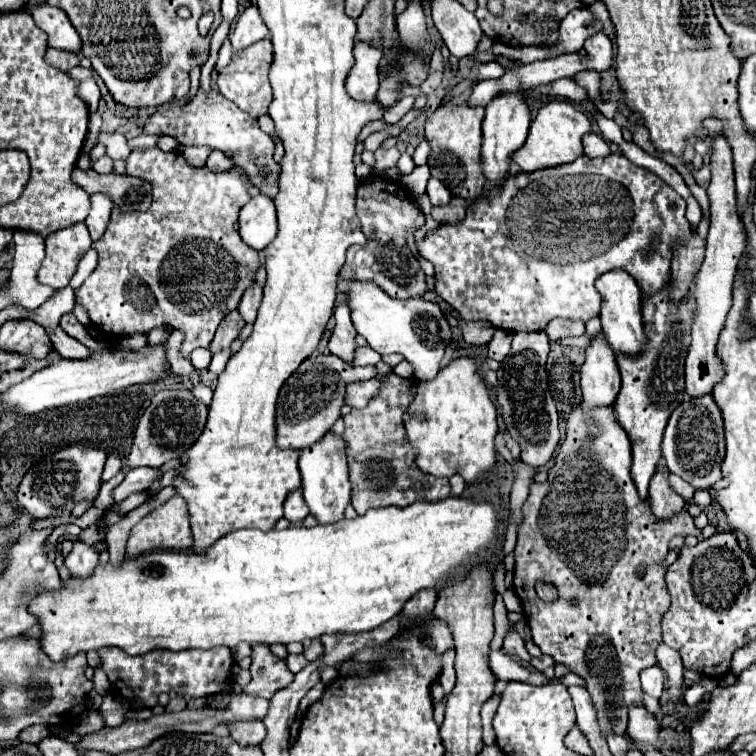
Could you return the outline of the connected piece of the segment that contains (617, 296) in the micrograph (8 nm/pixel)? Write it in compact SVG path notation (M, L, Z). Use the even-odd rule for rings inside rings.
M610 270L596 280L596 290L602 296L602 310L600 310L602 332L606 334L612 350L624 352L626 356L636 356L644 352L646 334L642 324L642 292L636 280L632 280L632 276L624 270Z

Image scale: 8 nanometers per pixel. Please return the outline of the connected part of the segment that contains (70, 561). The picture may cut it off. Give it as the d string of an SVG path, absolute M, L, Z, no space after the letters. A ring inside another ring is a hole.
M74 540L72 552L66 556L64 564L70 570L70 574L90 576L98 564L98 550L96 550L96 546L84 544L82 540Z

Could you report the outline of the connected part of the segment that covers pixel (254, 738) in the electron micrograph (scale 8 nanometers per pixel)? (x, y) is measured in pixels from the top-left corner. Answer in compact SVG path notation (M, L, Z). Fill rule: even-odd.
M234 722L228 728L230 728L230 736L240 746L256 746L264 740L264 724L262 722Z

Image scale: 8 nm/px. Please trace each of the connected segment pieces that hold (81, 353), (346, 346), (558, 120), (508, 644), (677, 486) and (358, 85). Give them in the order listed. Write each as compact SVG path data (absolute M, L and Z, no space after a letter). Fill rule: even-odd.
M56 326L54 330L46 330L46 334L52 340L54 350L64 358L84 358L90 354L90 350L84 344L80 344L78 340L68 336L60 326Z
M342 302L334 310L334 320L336 320L336 326L328 340L328 350L330 350L330 354L342 358L346 364L352 364L354 352L356 352L354 340L356 340L358 332L354 330L354 324L350 320L350 308L346 302Z
M552 100L538 110L524 146L512 154L512 160L522 168L522 172L536 172L540 168L574 162L582 156L582 136L586 132L590 132L590 120L584 112L576 110L576 106L568 100Z
M510 630L508 634L506 634L506 638L504 638L504 652L506 654L514 654L514 656L518 656L520 660L524 660L524 662L530 662L530 654L528 654L528 650L526 650L526 646L524 646L524 640L520 638L520 634L516 632L516 630Z
M670 474L670 486L672 486L678 494L682 494L688 502L690 502L690 498L692 498L694 492L696 492L696 488L694 488L690 482L686 482L686 480L682 480L680 476L674 476L674 474Z
M356 42L354 66L346 78L346 92L352 100L372 102L378 92L378 64L382 46L374 42Z

